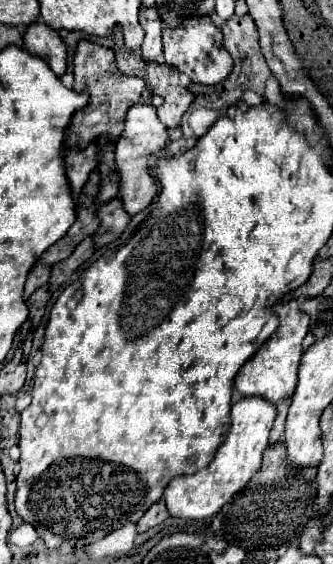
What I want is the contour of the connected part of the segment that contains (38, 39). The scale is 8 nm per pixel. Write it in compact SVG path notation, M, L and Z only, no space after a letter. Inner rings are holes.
M33 23L27 27L25 35L25 49L35 55L41 57L55 75L63 75L67 69L67 49L65 43L61 41L59 33L55 29L51 29L45 23Z

